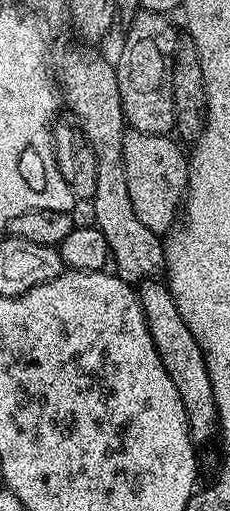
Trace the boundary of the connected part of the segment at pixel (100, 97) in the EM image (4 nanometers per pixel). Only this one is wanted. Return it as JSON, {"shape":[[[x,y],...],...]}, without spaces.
{"shape":[[[64,40],[52,46],[52,58],[56,63],[53,75],[60,87],[64,106],[75,114],[92,152],[96,152],[96,196],[92,199],[96,220],[94,225],[104,232],[113,269],[125,282],[137,284],[154,280],[163,273],[166,264],[164,242],[144,224],[140,224],[132,200],[128,196],[128,176],[124,172],[124,136],[127,132],[126,117],[120,104],[120,84],[115,63],[90,44],[82,45],[82,62],[74,62],[74,40]]]}

